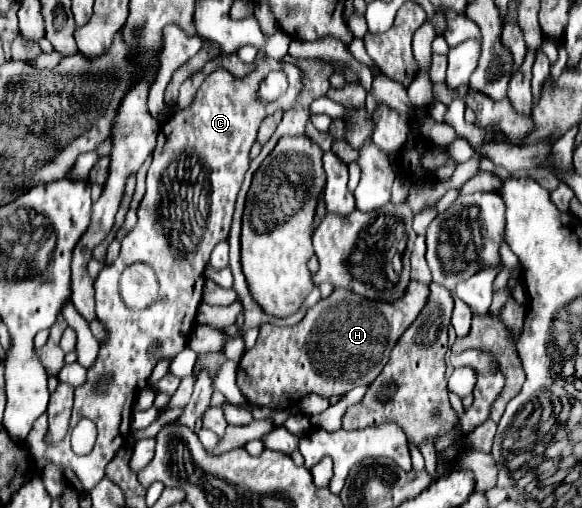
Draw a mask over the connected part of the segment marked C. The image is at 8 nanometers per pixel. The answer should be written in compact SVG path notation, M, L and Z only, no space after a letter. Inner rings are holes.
M263 56L263 58L257 58L257 60L255 60L255 70L253 70L253 72L249 72L247 76L241 76L241 78L235 78L235 76L233 76L231 72L227 72L227 70L219 68L219 70L211 72L211 74L209 74L209 76L205 78L205 82L203 82L203 84L201 84L201 88L197 90L197 94L195 94L195 98L193 98L191 106L189 106L187 110L181 110L179 114L173 114L173 116L171 116L171 118L169 118L169 120L167 120L167 122L165 122L165 124L161 126L161 130L159 130L159 140L157 140L157 148L153 150L153 162L151 162L151 168L149 168L149 172L147 172L147 192L145 192L145 196L143 196L143 200L141 200L141 206L139 206L139 212L137 212L137 214L139 214L139 222L137 222L137 226L135 226L135 228L133 228L133 230L131 230L131 232L129 232L129 234L127 234L127 236L123 238L123 242L121 242L121 254L119 254L119 258L117 258L117 260L115 260L113 264L105 266L105 268L103 268L103 270L99 272L99 276L95 278L95 300L97 300L97 318L101 320L101 324L103 324L103 328L105 328L105 332L107 332L107 340L103 340L103 342L101 342L101 346L99 346L99 354L97 354L97 360L95 360L95 362L93 362L93 366L91 366L91 368L87 370L87 380L85 380L85 384L81 384L81 386L77 386L77 388L75 388L75 404L73 404L73 414L71 414L71 428L75 428L75 426L77 426L77 422L79 422L81 418L89 418L89 420L93 420L93 422L95 422L95 426L97 426L97 442L95 442L93 450L91 450L91 452L89 452L87 456L77 456L77 454L73 454L73 450L71 450L71 444L69 444L69 436L67 436L67 438L65 438L63 442L59 442L59 444L47 444L47 442L45 442L45 434L47 434L47 412L45 412L45 414L41 414L41 416L39 416L39 418L35 420L35 424L33 424L31 432L29 432L29 436L27 436L27 438L25 438L25 442L23 442L23 444L25 444L25 448L27 448L27 452L29 452L29 456L31 456L33 460L47 460L47 462L51 462L51 464L57 464L57 466L61 466L61 468L63 468L63 472L65 472L65 478L67 478L67 484L69 484L69 486L71 486L73 490L77 490L77 492L89 492L89 490L91 490L91 488L93 488L93 486L95 486L95 484L97 484L97 482L99 482L99 480L101 480L101 478L105 476L105 466L107 466L107 462L109 462L109 460L113 458L113 454L115 454L115 452L119 450L119 446L121 446L121 444L125 442L125 438L127 438L127 434L129 434L129 430L131 430L131 426L129 426L129 424L131 424L131 410L129 410L129 408L131 408L131 404L133 404L133 396L135 396L135 392L139 390L139 386L141 386L141 384L143 384L143 382L145 382L145 380L147 380L147 378L151 376L151 370L153 370L153 366L155 366L155 362L153 362L153 360L151 360L151 356L149 356L149 346L151 346L151 344L153 344L155 340L159 340L159 344L161 344L161 356L175 356L175 354L179 354L179 352L183 350L183 344L185 344L185 342L189 340L187 336L191 334L191 330L193 330L193 326L195 326L195 322L193 322L193 320L195 320L195 312L197 312L197 306L199 306L199 302L201 302L201 292L203 292L203 284L205 284L205 276L203 276L203 270L205 270L205 262L209 260L209 254L211 254L211 250L213 250L213 248L215 248L215 246L217 246L217 244L219 244L221 240L227 240L227 234L229 234L229 228L231 228L231 218L233 218L233 208L235 208L235 200L237 200L237 194L239 194L239 188L241 188L241 184L243 184L243 176L245 176L245 172L247 172L247 168L249 168L249 150L251 150L251 146L253 146L253 142L255 142L255 134L257 134L257 128L259 128L259 124L261 124L261 118L269 116L269 114L273 114L273 112L277 112L277 110L288 111L293 108L293 106L296 103L297 97L299 96L299 94L301 94L301 90L303 90L303 76L301 76L301 72L303 72L303 70L301 70L299 66L295 66L295 64L283 64L283 62L273 60L273 58L269 58L269 56ZM277 68L285 70L285 74L287 74L287 78L289 78L289 90L287 90L287 94L285 94L283 98L279 98L279 100L275 100L275 102L263 102L263 100L259 100L259 98L255 96L255 90L257 90L257 86L259 86L259 82L261 82L261 78L263 78L263 76L265 76L267 72L271 72L271 70L277 70ZM161 184L171 184L171 190L191 190L191 212L189 212L189 206L185 206L185 210L183 210L183 208L177 208L177 200L173 198L173 222L171 222L169 218L165 218L165 216L163 216L163 208L161 208L161 202L163 202L163 194L161 194ZM135 262L143 262L143 264L149 264L149 266L151 266L151 268L155 270L155 274L157 274L157 280L159 280L159 298L157 298L157 300L155 300L155 302L153 302L153 304L151 304L149 308L145 308L145 310L131 310L131 308L127 308L127 304L125 304L125 302L123 302L123 300L119 298L119 278L121 278L123 270L125 270L127 266L135 264ZM105 372L113 372L113 374L115 374L115 380L113 380L113 386L109 388L107 396L103 396L103 398L101 398L101 396L95 396L95 394L93 394L93 384L95 384L97 376L99 376L99 374L105 374Z

